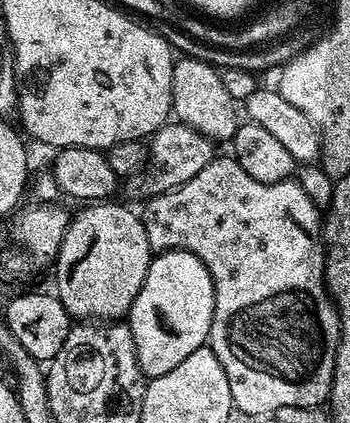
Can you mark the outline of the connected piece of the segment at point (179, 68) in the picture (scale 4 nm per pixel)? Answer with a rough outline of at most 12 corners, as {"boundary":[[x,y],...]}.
{"boundary":[[173,64],[172,114],[214,141],[232,140],[239,107],[221,71]]}

